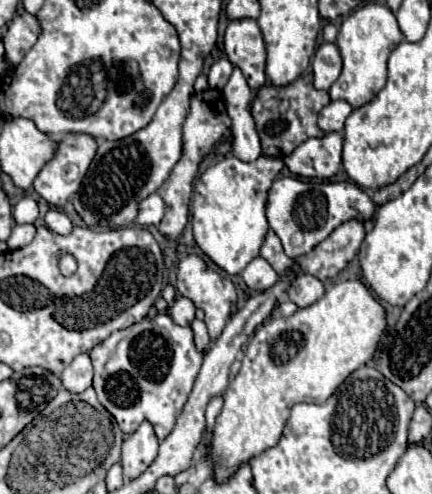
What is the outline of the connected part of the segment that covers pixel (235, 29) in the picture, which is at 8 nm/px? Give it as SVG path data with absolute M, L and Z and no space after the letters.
M243 18L229 22L225 30L225 52L233 66L241 68L251 90L267 84L265 74L265 42L257 20Z

